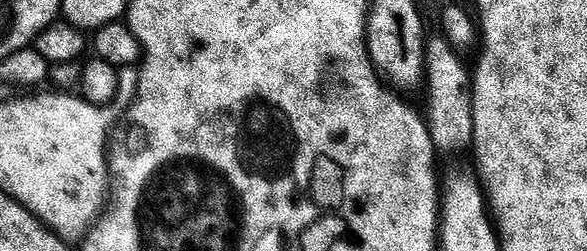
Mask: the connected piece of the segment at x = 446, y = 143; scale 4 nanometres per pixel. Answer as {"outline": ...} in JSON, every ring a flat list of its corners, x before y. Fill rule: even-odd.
{"outline":[[432,36,426,47,424,67,427,83,427,111,425,118,430,129,430,139,438,152,453,153,474,140,475,122,472,117,473,81,470,72,461,63,456,48,444,36]]}

